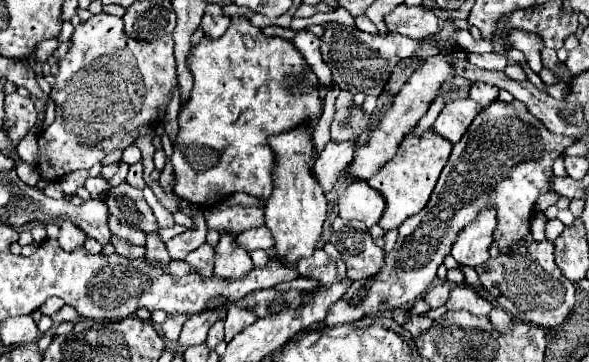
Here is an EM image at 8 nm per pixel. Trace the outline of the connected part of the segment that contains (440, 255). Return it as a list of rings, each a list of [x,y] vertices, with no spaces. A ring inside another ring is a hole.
[[[491,102],[475,116],[463,138],[453,146],[427,206],[399,226],[397,244],[385,256],[381,272],[373,278],[353,282],[331,306],[325,318],[327,326],[355,322],[363,314],[395,308],[407,310],[413,306],[435,282],[437,268],[451,252],[457,234],[475,220],[481,208],[497,208],[497,230],[493,238],[499,246],[529,236],[529,220],[537,196],[549,192],[549,180],[553,178],[551,164],[571,144],[573,138],[551,134],[541,120],[531,116],[525,104]]]

